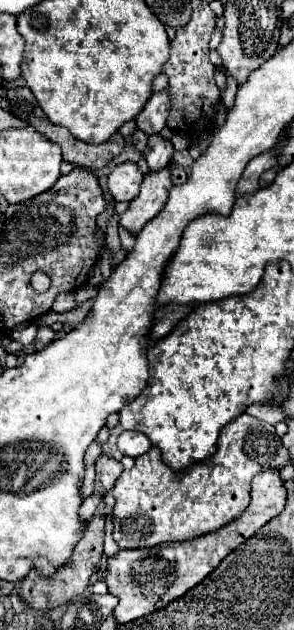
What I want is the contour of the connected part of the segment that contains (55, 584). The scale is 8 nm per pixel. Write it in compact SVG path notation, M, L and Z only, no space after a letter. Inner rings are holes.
M94 516L90 522L88 522L88 528L82 536L82 540L76 544L66 568L62 568L60 572L56 572L52 578L42 578L38 572L30 572L22 582L20 586L16 588L16 594L18 598L28 604L30 608L34 610L40 610L40 612L46 612L46 610L52 610L56 606L62 606L66 602L70 602L72 598L80 596L86 586L90 584L90 578L92 574L98 570L100 566L100 558L102 558L102 552L104 552L104 516Z

